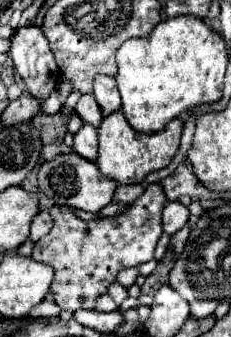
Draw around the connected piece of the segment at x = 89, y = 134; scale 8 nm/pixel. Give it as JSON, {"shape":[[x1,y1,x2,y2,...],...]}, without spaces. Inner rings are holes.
{"shape":[[85,123,77,133,75,133,75,143,73,143,75,153,81,157,95,161,97,157,97,129,89,123]]}

